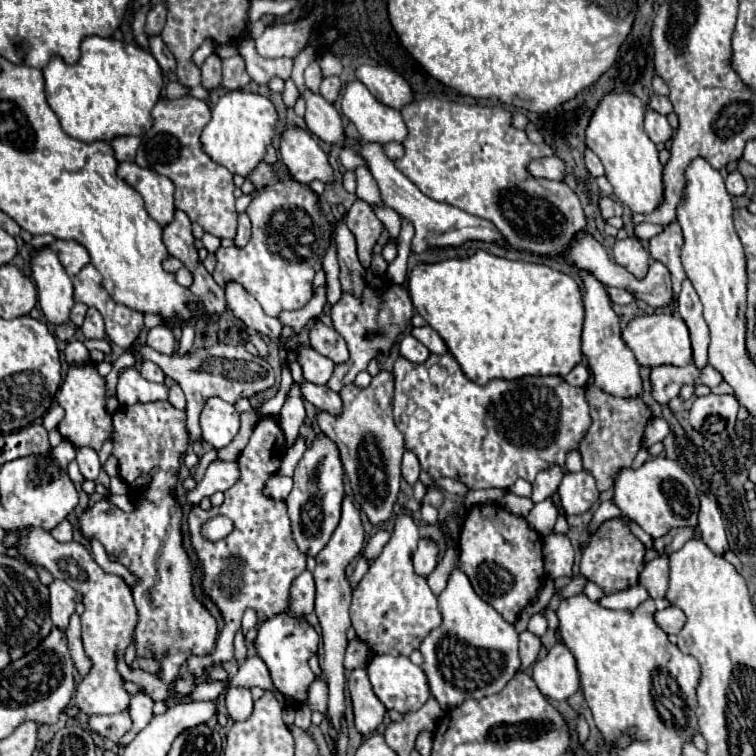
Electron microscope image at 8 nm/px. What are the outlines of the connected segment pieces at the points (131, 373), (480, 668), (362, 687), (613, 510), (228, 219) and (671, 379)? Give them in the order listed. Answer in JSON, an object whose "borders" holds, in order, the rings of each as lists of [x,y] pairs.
{"borders":[[[[127,367],[121,371],[117,381],[117,399],[121,405],[133,403],[151,403],[151,401],[165,401],[169,387],[165,383],[151,383],[141,377],[135,367]]],[[[457,567],[453,569],[445,591],[439,595],[439,611],[443,615],[441,627],[433,629],[419,649],[425,659],[423,671],[431,693],[441,709],[449,711],[467,697],[481,699],[499,693],[521,669],[515,627],[503,621],[503,617],[473,591],[467,575]]],[[[355,669],[347,681],[353,713],[355,713],[355,727],[361,735],[371,735],[377,731],[377,727],[383,723],[383,717],[387,713],[385,705],[375,697],[371,683],[367,679],[365,669]]],[[[612,500],[601,502],[588,525],[588,533],[595,532],[598,529],[598,526],[607,518],[611,519],[620,516],[622,516],[620,509]]],[[[181,97],[175,101],[161,99],[153,111],[153,127],[141,137],[135,163],[169,177],[175,183],[175,207],[185,211],[193,223],[199,223],[207,233],[219,239],[233,239],[237,235],[237,209],[233,175],[223,165],[215,163],[201,147],[201,131],[211,119],[211,109],[205,101],[195,97]]],[[[659,365],[651,369],[651,395],[659,405],[667,405],[673,397],[679,395],[683,385],[707,385],[713,389],[721,381],[723,377],[711,365],[705,365],[701,369],[697,365]]]]}

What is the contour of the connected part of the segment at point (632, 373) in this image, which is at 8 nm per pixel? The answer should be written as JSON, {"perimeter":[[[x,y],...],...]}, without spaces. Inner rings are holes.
{"perimeter":[[[573,267],[583,285],[585,285],[585,293],[583,293],[583,301],[585,301],[585,323],[583,323],[583,355],[589,361],[589,369],[593,373],[593,383],[613,395],[621,395],[621,397],[637,397],[641,395],[641,377],[639,377],[639,365],[635,361],[633,351],[627,347],[627,343],[621,337],[621,323],[619,323],[619,315],[613,311],[607,287],[595,279],[593,273],[585,271],[585,269],[577,269]]]}

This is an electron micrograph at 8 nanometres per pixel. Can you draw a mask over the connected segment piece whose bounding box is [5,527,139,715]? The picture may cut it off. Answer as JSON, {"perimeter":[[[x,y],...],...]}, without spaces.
{"perimeter":[[[29,529],[27,535],[19,535],[15,531],[7,531],[7,545],[19,545],[21,553],[35,565],[43,565],[55,579],[65,579],[79,595],[83,595],[85,611],[81,615],[83,625],[83,645],[85,653],[91,659],[93,667],[89,675],[79,683],[75,693],[75,705],[87,715],[115,715],[129,707],[131,695],[123,687],[125,679],[117,671],[117,659],[125,655],[125,649],[135,643],[135,627],[137,627],[137,607],[131,595],[131,587],[123,577],[103,571],[91,551],[81,543],[59,543],[45,529]]]}

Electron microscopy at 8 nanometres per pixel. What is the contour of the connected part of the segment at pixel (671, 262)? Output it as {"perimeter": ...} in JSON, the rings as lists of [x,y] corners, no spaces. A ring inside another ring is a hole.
{"perimeter":[[[677,221],[669,223],[663,233],[659,233],[651,239],[651,245],[649,245],[651,257],[661,261],[671,271],[675,295],[681,291],[681,283],[687,279],[681,259],[679,259],[681,247],[683,247],[683,233],[681,233],[681,227],[677,225]]]}

